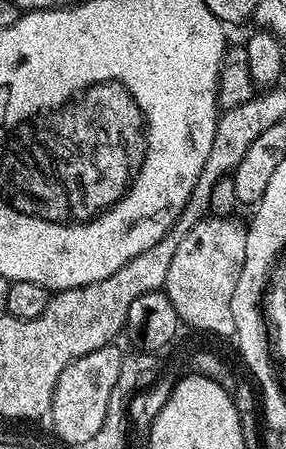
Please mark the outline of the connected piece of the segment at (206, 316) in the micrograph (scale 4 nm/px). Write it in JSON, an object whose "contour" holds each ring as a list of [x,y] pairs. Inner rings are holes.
{"contour":[[[208,217],[185,233],[181,245],[177,245],[177,253],[173,253],[165,284],[169,301],[173,301],[173,309],[179,314],[180,324],[187,326],[188,323],[199,331],[212,331],[215,335],[234,336],[231,302],[245,261],[246,240],[247,227],[235,219]]]}

